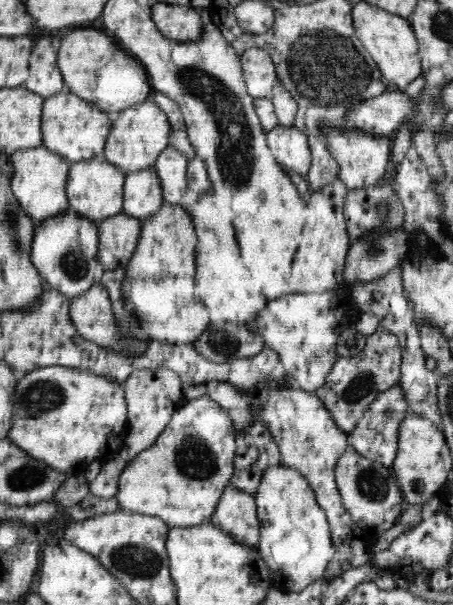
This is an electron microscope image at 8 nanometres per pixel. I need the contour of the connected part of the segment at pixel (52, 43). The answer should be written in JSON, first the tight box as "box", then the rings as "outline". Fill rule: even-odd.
{"box":[23,36,65,99],"outline":[[[57,36],[41,38],[29,56],[29,76],[23,86],[44,99],[65,90],[61,71],[55,62],[60,46],[61,38]]]}

